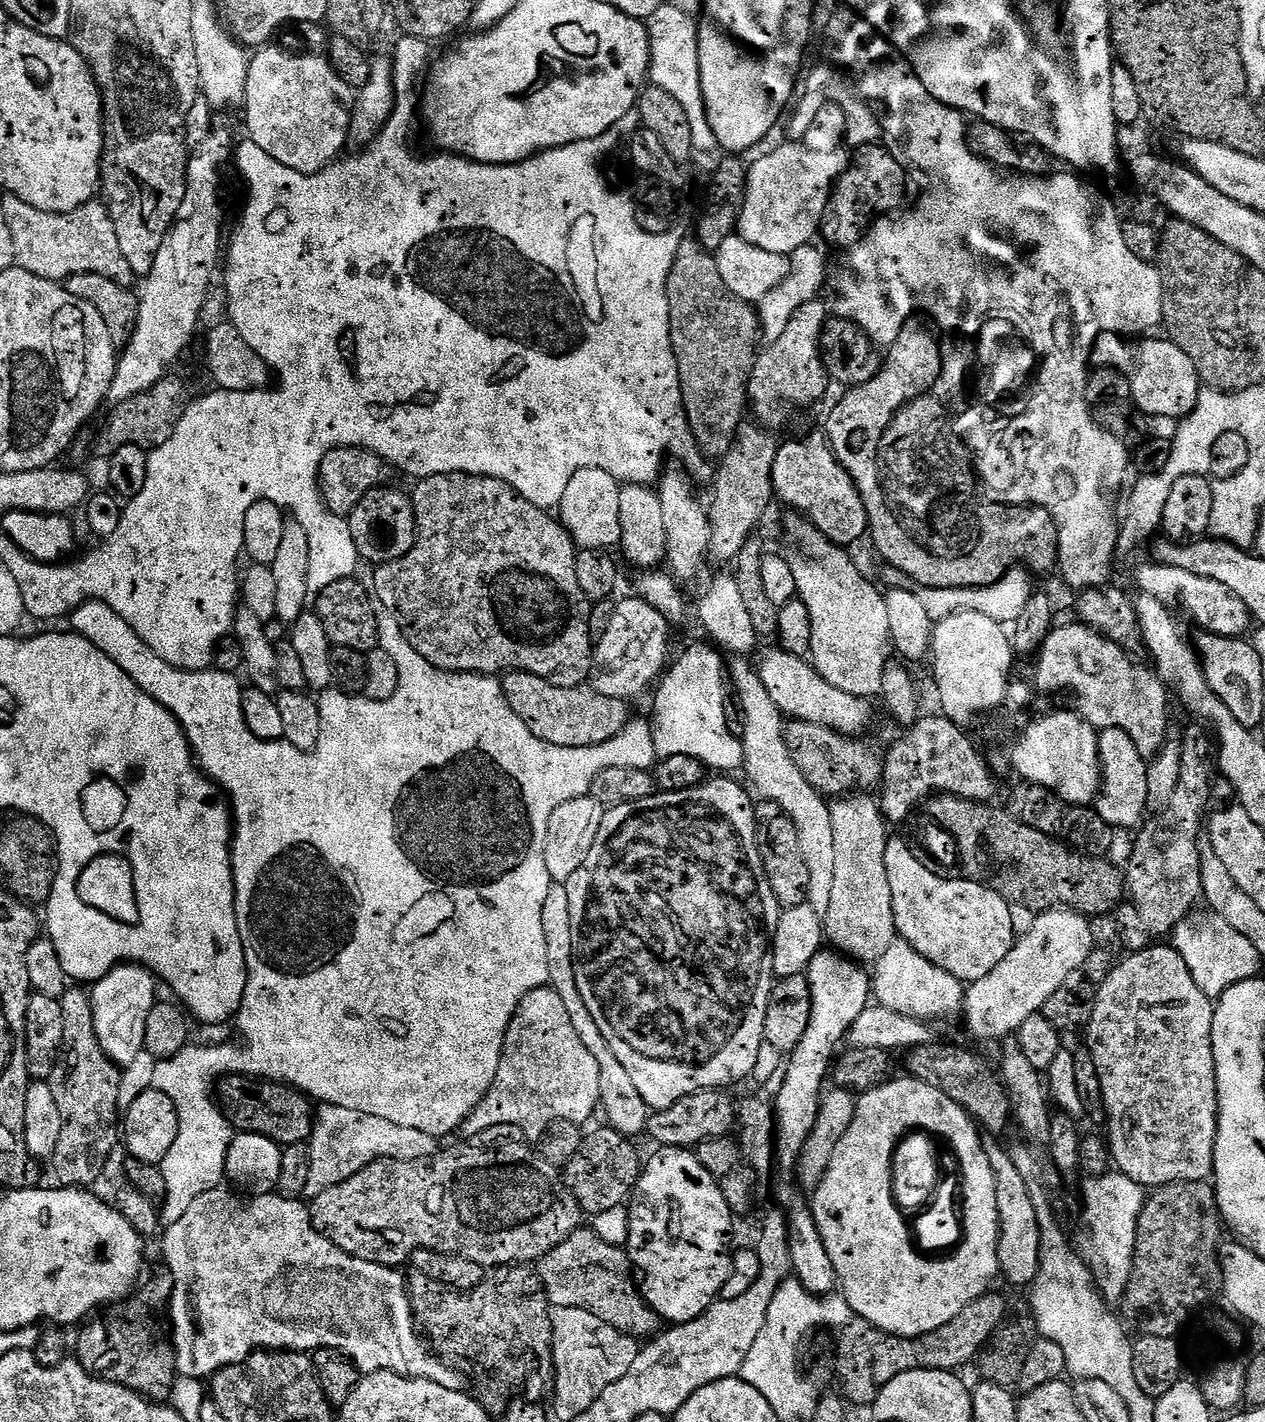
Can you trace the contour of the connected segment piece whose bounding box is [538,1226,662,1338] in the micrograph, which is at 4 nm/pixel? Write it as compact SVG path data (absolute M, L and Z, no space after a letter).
M591 1227L577 1228L566 1242L554 1246L538 1261L538 1271L552 1308L581 1308L627 1336L652 1338L661 1331L660 1316L640 1295L627 1251L604 1242Z

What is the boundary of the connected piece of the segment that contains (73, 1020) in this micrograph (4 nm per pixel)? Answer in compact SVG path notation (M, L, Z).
M80 986L65 988L60 997L62 1006L62 1038L64 1051L60 1053L50 1083L58 1110L62 1113L62 1134L50 1167L56 1171L61 1185L87 1189L104 1172L116 1144L118 1148L118 1088L121 1069L102 1050L94 1030L92 997Z

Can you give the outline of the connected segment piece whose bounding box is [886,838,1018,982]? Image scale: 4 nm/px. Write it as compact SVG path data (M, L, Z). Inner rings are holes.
M889 839L886 846L886 878L890 878L890 898L894 902L894 922L899 939L904 940L922 958L954 974L962 982L986 978L1018 939L1012 921L1013 905L1003 900L993 888L977 880L947 880L936 870L922 866L914 858L906 839Z

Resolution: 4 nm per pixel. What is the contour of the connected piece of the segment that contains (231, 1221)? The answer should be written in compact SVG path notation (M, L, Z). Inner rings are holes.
M221 1186L194 1198L190 1210L178 1218L178 1222L167 1225L164 1236L164 1260L167 1271L172 1273L172 1294L170 1297L170 1313L172 1312L172 1336L170 1343L176 1353L176 1370L180 1376L189 1376L198 1381L215 1376L216 1371L231 1364L243 1364L257 1350L283 1350L286 1352L303 1352L311 1354L317 1348L337 1348L355 1362L361 1373L393 1372L399 1376L422 1378L430 1382L438 1382L438 1386L446 1386L446 1390L465 1391L465 1373L459 1368L443 1361L435 1355L426 1343L425 1337L418 1331L416 1317L412 1314L412 1299L408 1297L408 1285L405 1277L395 1268L387 1268L374 1262L366 1262L362 1258L354 1258L354 1254L346 1254L334 1242L330 1242L313 1226L308 1208L300 1200L287 1200L279 1194L252 1196L245 1199L235 1191L227 1192Z

